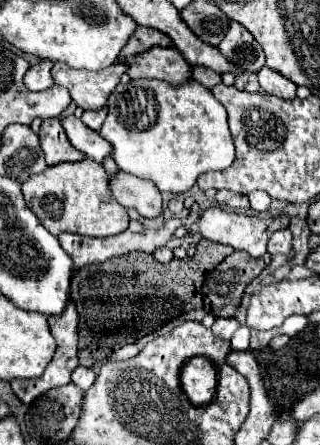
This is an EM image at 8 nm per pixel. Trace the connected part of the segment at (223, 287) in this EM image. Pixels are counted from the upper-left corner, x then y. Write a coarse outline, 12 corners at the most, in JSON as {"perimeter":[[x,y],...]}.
{"perimeter":[[271,254],[227,256],[205,280],[213,316],[233,318],[245,286]]}

